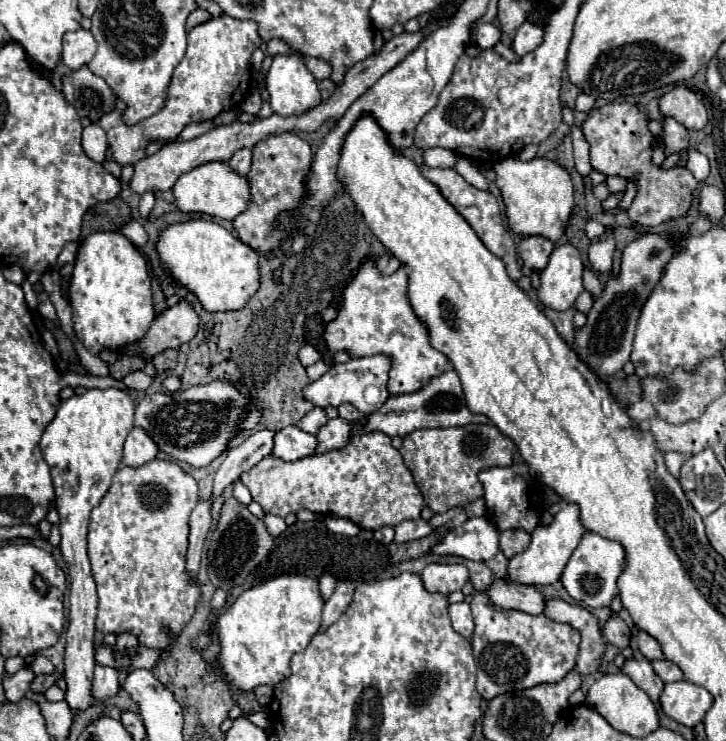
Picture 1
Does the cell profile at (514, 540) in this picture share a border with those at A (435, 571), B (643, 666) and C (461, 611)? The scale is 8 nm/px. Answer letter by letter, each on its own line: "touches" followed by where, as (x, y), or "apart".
A: apart
B: apart
C: apart

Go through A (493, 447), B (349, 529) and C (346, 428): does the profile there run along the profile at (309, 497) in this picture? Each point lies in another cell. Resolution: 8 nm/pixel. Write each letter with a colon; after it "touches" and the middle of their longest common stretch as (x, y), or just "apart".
A: touches (412, 477)
B: touches (345, 518)
C: touches (336, 449)

